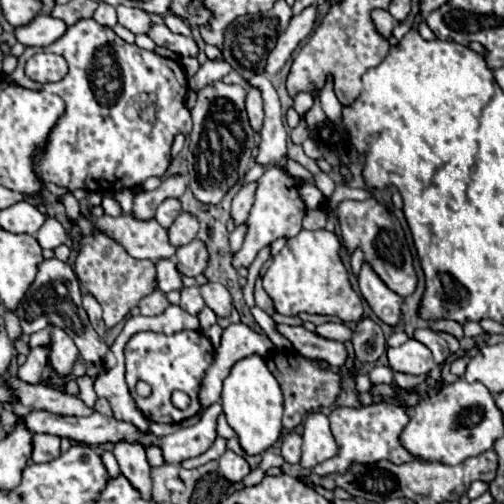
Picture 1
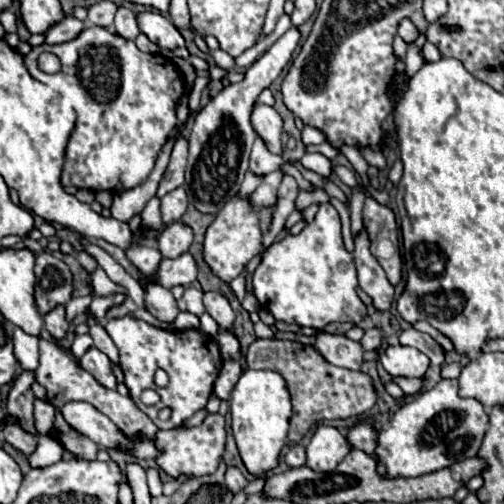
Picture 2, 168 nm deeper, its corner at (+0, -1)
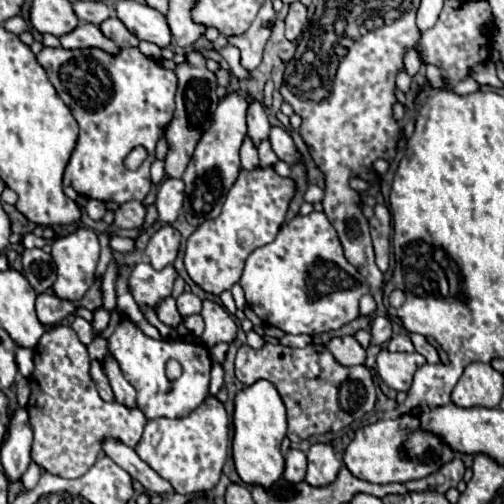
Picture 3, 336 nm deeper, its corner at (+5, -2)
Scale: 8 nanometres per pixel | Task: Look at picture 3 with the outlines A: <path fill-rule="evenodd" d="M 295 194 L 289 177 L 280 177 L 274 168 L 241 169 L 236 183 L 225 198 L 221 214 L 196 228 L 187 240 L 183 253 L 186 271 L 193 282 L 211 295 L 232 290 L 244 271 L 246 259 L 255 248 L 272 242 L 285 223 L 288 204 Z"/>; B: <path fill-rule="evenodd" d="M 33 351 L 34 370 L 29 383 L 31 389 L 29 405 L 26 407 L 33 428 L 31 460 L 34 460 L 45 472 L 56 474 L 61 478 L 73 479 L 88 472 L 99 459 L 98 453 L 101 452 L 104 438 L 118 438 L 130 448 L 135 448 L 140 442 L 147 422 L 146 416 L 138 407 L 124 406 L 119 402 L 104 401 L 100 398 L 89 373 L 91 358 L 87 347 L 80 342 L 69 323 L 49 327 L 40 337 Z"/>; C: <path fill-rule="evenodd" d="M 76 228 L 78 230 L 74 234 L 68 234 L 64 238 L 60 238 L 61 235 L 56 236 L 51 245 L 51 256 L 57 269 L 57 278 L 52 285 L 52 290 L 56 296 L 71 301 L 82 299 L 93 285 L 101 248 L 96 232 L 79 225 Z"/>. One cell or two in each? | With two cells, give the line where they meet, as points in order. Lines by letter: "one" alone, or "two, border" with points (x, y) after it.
A: one
B: one
C: one

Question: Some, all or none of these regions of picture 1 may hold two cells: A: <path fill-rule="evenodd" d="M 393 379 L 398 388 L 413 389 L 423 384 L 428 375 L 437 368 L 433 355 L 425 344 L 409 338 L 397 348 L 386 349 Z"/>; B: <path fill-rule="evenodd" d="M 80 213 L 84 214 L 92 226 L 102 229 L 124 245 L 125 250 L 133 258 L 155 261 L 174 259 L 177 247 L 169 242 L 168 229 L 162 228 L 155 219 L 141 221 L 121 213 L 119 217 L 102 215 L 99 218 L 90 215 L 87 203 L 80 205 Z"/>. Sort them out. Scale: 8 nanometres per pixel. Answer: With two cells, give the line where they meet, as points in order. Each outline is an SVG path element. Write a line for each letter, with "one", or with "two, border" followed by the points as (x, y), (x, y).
A: two, border (392, 370), (422, 375), (426, 378)
B: one

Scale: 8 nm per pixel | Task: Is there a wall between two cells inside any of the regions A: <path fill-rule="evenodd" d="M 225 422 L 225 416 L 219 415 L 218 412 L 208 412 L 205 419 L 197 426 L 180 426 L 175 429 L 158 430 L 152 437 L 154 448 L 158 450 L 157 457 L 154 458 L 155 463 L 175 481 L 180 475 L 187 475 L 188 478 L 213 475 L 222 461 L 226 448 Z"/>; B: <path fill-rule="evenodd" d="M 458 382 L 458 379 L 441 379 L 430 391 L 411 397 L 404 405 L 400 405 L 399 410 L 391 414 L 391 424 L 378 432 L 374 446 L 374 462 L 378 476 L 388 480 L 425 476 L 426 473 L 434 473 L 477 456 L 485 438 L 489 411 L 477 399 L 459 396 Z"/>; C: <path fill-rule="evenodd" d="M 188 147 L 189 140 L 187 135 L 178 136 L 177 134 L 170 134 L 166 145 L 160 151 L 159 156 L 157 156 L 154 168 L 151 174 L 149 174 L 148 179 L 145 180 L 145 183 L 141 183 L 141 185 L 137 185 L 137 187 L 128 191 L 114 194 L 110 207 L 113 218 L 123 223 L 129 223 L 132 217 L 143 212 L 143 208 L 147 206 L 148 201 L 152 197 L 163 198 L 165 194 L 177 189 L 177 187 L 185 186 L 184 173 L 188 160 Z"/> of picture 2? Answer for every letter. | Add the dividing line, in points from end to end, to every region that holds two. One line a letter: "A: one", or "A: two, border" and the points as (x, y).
A: one
B: one
C: two, border (178, 136), (170, 148), (168, 162), (160, 178), (156, 196)

